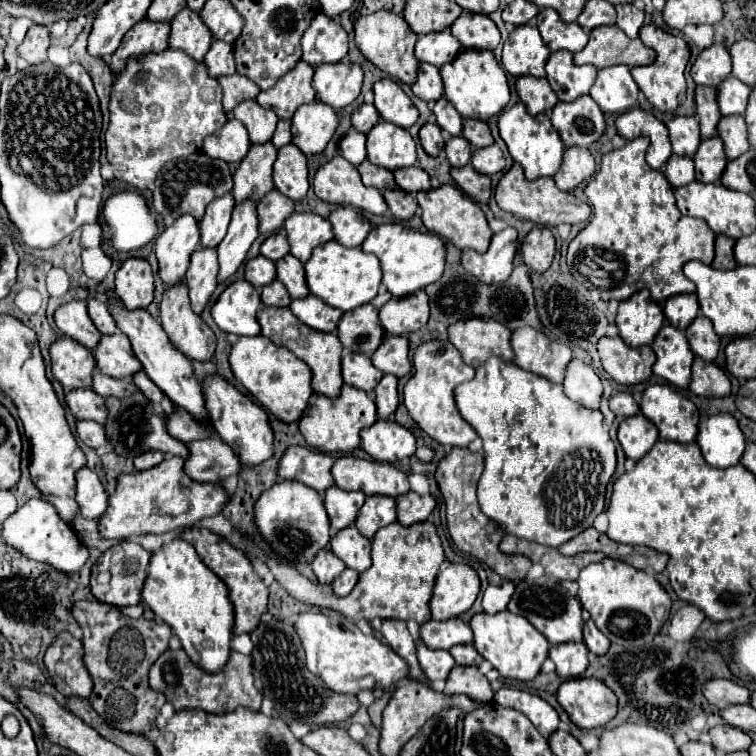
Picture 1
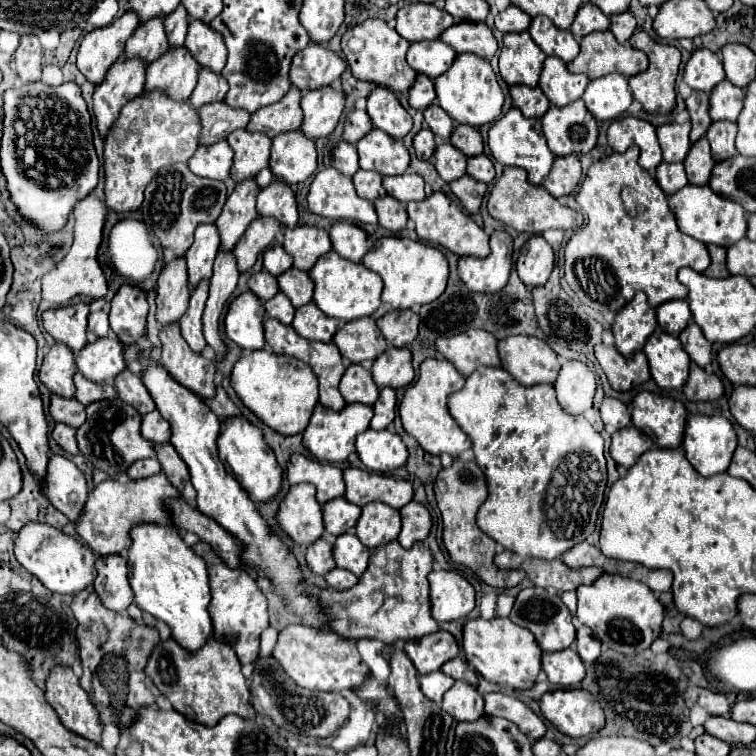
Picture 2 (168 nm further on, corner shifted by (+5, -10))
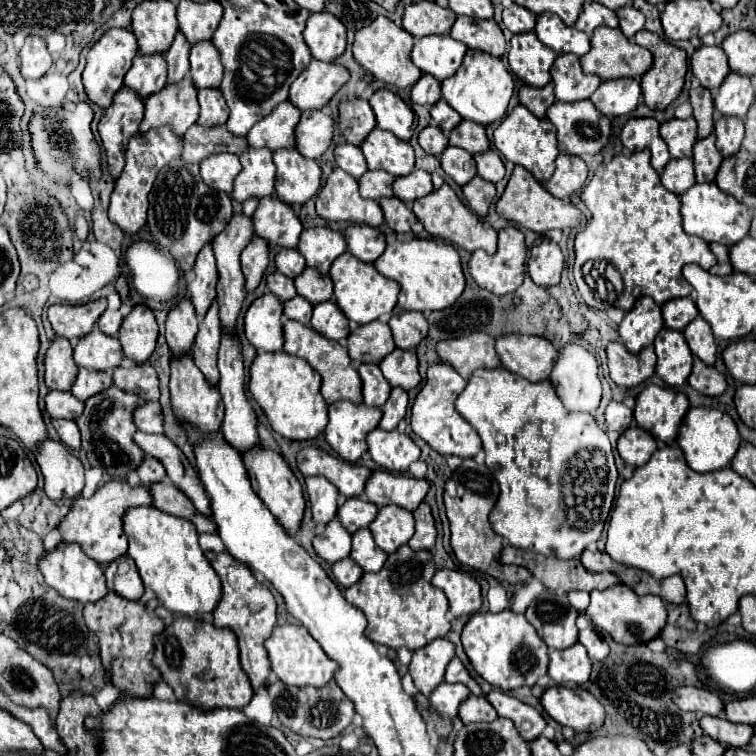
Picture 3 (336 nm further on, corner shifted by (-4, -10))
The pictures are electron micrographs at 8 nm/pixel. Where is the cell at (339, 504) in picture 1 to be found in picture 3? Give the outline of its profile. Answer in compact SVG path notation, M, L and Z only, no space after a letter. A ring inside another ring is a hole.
M350 498L338 508L338 520L344 524L344 528L354 534L356 530L368 526L378 514L378 506L372 502L364 502L362 498Z

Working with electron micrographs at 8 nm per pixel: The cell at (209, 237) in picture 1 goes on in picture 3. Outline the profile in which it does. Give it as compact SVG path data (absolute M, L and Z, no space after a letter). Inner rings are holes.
M206 244L200 250L194 272L196 272L196 278L188 284L188 292L190 292L190 300L194 304L196 314L204 318L204 314L208 312L208 308L212 306L216 298L216 282L218 282L218 270L216 270L210 244Z

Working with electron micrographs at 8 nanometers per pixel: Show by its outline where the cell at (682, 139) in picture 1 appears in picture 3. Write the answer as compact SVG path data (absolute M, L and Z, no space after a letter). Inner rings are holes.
M686 118L686 120L668 120L660 126L660 136L668 144L668 150L674 158L684 158L692 156L692 146L696 142L696 120Z

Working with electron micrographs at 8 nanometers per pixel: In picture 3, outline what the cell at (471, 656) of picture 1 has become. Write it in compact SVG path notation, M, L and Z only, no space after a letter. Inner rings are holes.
M454 656L454 658L450 660L450 664L448 664L448 668L446 668L446 678L444 678L444 680L446 680L446 682L460 682L460 684L468 686L468 690L470 690L474 696L480 696L480 694L482 694L478 682L468 674L468 670L462 666L462 662L460 662L456 656Z

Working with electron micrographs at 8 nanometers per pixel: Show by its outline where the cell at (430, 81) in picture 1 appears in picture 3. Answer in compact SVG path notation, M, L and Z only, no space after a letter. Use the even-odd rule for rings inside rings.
M422 74L422 78L412 88L412 102L420 106L432 106L440 100L440 82L430 74Z

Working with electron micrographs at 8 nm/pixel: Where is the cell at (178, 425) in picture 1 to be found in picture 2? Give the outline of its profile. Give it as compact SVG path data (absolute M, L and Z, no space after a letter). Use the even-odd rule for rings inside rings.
M153 410L153 412L143 416L141 434L143 434L145 440L149 440L153 444L157 444L157 442L169 442L171 440L169 422L165 418L161 418L161 414L157 410Z

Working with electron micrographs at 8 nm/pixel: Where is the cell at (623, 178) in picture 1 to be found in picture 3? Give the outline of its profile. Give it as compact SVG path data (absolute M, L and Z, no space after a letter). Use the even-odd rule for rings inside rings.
M649 150L616 154L610 162L602 162L596 168L594 178L582 190L580 198L590 210L592 220L582 232L576 234L574 280L578 284L582 300L590 308L604 310L606 306L616 306L622 310L630 310L634 306L634 300L644 294L654 298L654 302L658 304L664 304L672 298L688 296L692 292L692 286L688 286L688 282L684 280L682 266L694 262L708 270L710 264L716 262L710 246L702 238L684 232L680 218L680 200L676 194L668 192L662 186L658 172L650 166Z

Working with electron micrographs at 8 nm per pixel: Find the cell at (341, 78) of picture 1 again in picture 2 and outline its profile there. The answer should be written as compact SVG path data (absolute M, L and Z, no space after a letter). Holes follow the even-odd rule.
M323 86L323 90L311 90L311 94L303 94L301 130L313 140L329 136L345 110L345 96L347 94L343 90L335 90L331 86Z

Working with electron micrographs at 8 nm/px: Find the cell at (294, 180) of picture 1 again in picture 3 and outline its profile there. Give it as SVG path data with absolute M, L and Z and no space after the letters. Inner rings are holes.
M276 196L258 200L252 216L254 234L264 238L270 248L296 248L302 224L292 206L286 206Z

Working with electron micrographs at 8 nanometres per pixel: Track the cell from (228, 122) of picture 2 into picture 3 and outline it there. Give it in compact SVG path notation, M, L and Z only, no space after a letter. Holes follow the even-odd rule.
M198 124L190 126L190 130L184 134L184 146L182 146L182 160L186 162L202 162L204 158L212 154L240 154L244 148L248 148L246 138L232 136L226 126L214 126L214 128L202 128Z

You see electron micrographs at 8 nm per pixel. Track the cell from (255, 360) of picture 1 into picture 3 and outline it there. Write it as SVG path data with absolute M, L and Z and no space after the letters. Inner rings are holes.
M286 352L258 354L250 368L250 392L268 416L272 428L288 440L312 440L328 424L328 404L320 394L322 378L312 366Z

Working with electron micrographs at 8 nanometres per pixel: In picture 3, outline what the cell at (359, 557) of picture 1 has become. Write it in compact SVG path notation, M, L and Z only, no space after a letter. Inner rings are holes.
M360 528L358 532L352 534L352 554L354 562L364 570L364 572L378 572L384 562L386 562L386 554L382 554L382 550L376 546L372 534L368 528Z

